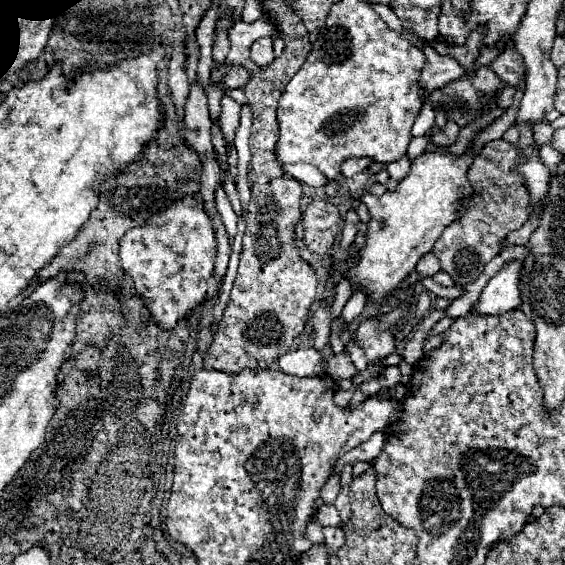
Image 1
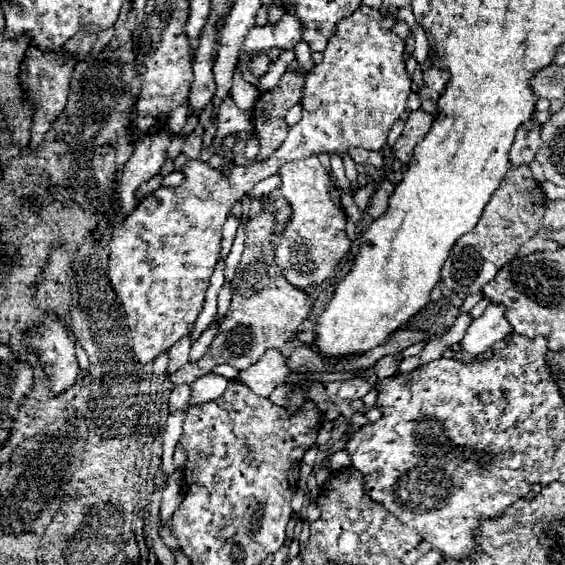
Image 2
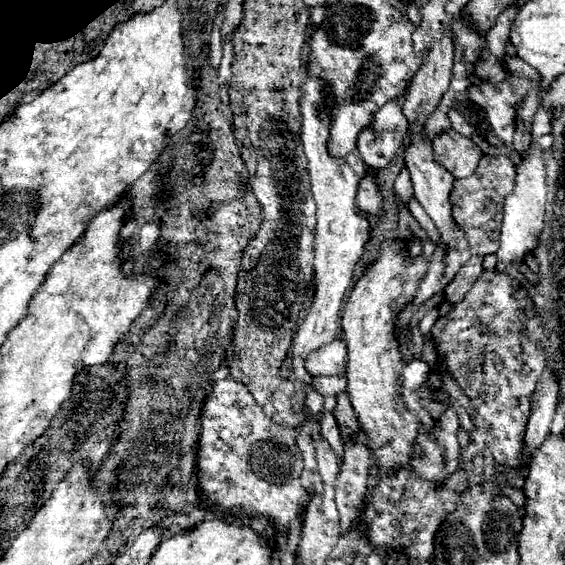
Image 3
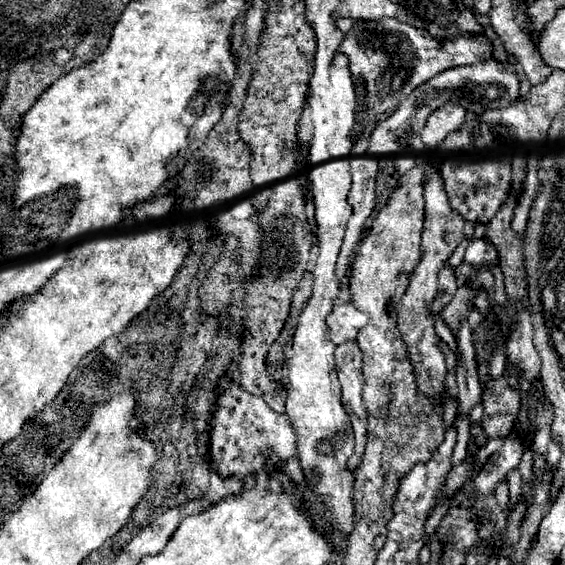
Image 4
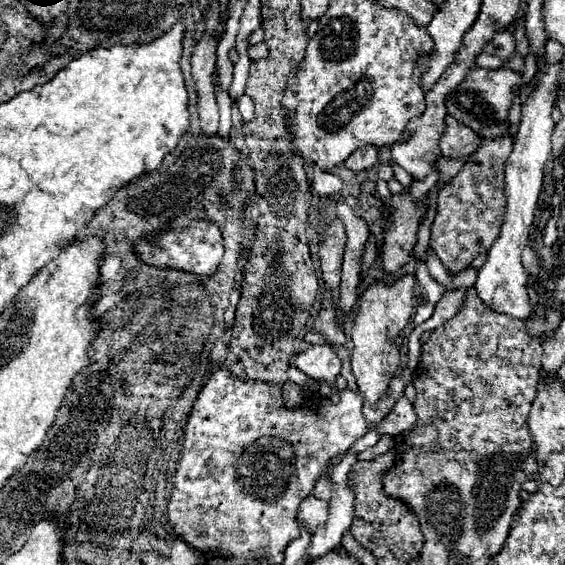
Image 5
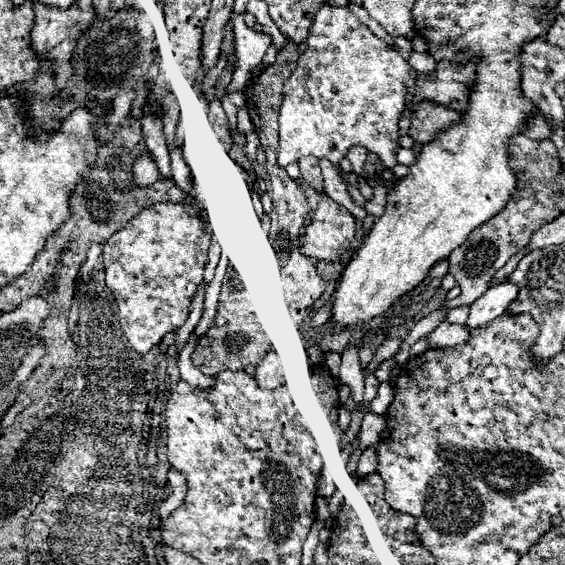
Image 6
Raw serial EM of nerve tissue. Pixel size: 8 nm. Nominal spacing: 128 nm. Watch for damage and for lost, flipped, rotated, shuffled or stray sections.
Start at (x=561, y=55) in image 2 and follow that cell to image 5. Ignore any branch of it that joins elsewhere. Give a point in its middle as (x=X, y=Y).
(x=553, y=52)

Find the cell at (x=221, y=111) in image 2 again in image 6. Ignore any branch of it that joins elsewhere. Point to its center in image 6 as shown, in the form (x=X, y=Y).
(x=250, y=47)

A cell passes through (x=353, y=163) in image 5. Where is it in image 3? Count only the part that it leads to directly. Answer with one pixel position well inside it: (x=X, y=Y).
(x=391, y=127)

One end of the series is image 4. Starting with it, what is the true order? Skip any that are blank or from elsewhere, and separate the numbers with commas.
4, 3, 5, 1, 6, 2

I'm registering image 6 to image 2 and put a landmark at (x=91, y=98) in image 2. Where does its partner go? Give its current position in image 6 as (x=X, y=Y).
(x=92, y=93)

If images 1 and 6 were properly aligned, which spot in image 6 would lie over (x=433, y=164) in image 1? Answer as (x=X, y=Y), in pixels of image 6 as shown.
(x=446, y=155)

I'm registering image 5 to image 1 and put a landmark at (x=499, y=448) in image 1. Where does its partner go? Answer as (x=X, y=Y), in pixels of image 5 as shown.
(x=500, y=444)

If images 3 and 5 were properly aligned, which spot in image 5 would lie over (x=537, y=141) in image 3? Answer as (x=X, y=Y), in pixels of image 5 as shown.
(x=544, y=129)

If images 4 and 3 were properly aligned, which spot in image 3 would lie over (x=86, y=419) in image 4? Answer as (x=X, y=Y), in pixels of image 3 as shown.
(x=87, y=426)

